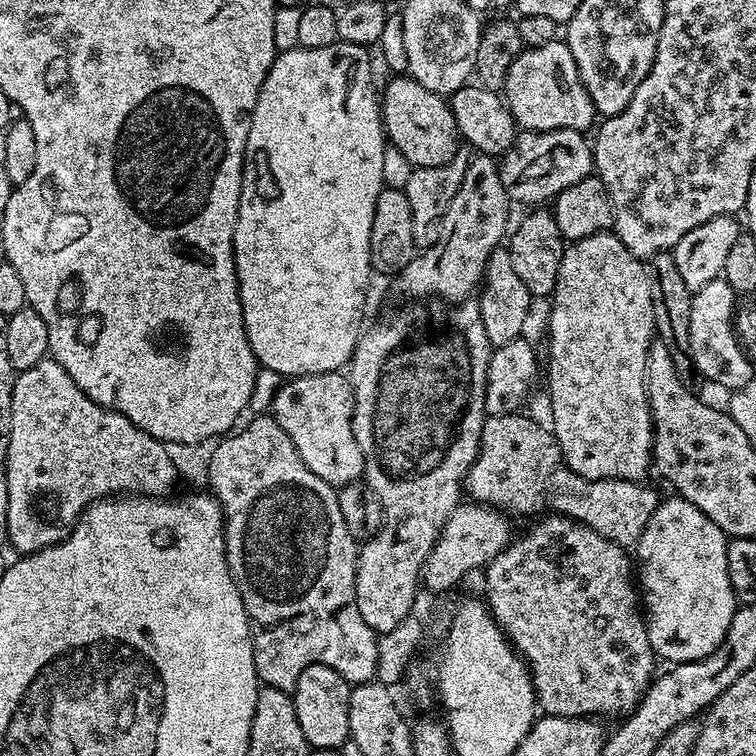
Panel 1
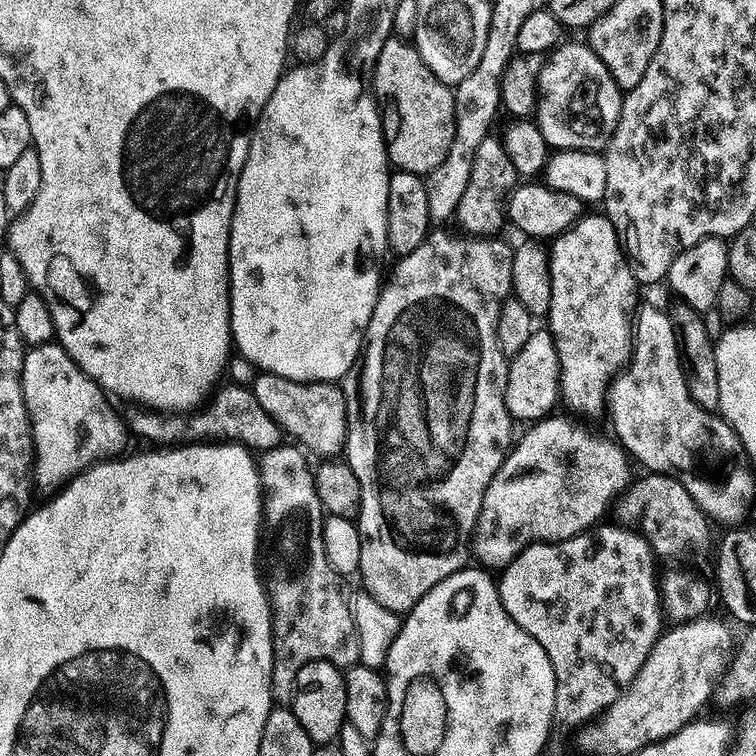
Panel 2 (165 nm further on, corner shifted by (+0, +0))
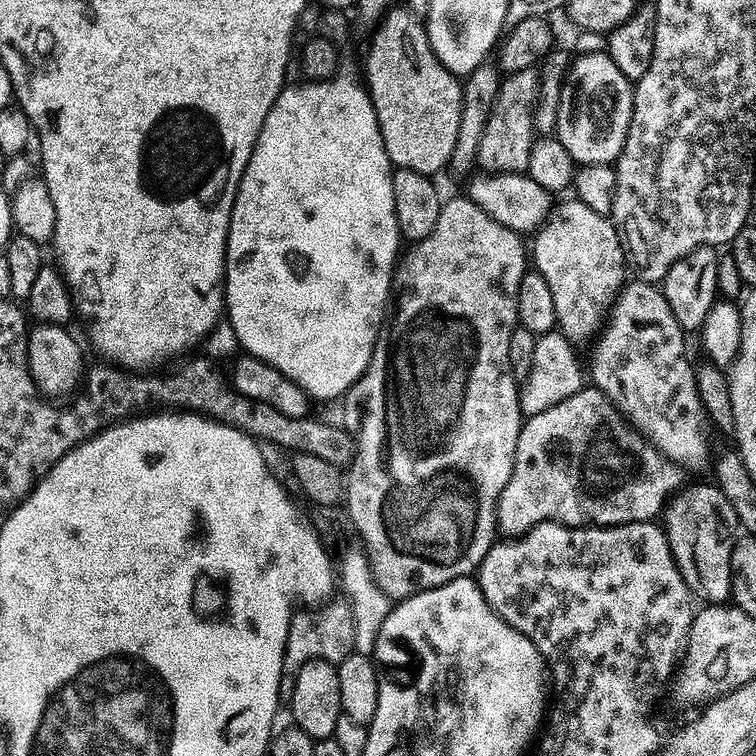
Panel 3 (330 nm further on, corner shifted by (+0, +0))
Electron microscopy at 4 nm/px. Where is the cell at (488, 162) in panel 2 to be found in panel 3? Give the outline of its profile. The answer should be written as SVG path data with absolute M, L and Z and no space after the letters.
M527 68L509 72L500 81L496 100L488 114L480 138L478 164L483 171L527 173L530 162L530 150L534 143L532 128L536 105L540 99L540 78L536 68Z

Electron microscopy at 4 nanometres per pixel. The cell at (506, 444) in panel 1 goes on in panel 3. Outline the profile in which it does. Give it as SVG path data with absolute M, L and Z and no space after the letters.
M715 483L696 484L693 488L685 487L668 501L662 513L662 527L668 536L668 545L672 551L674 562L692 591L697 601L707 602L709 605L723 604L732 594L732 575L730 574L730 554L738 535L738 521L734 506L722 494L722 490Z

